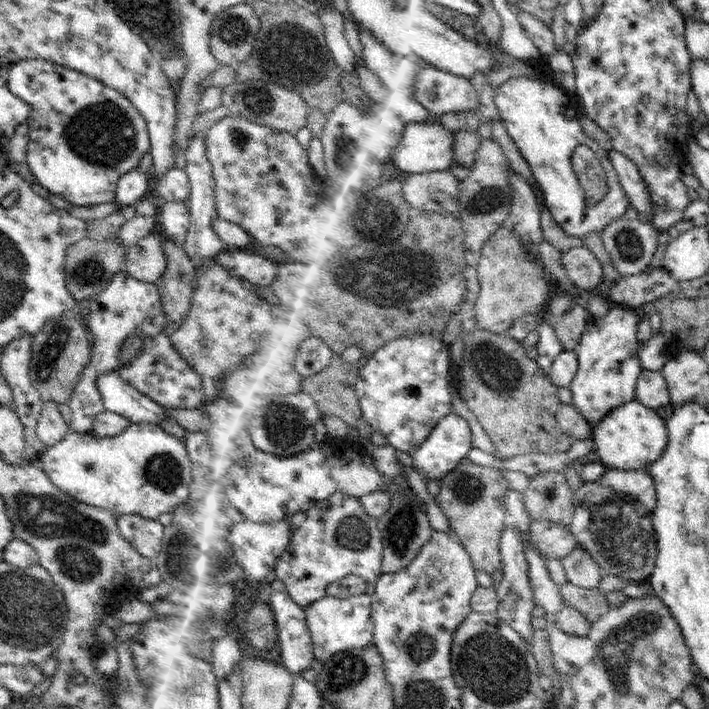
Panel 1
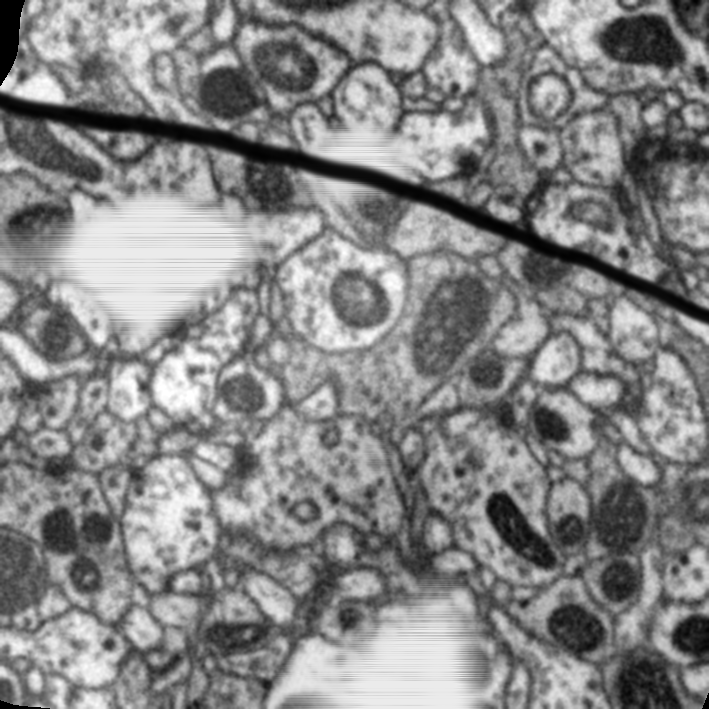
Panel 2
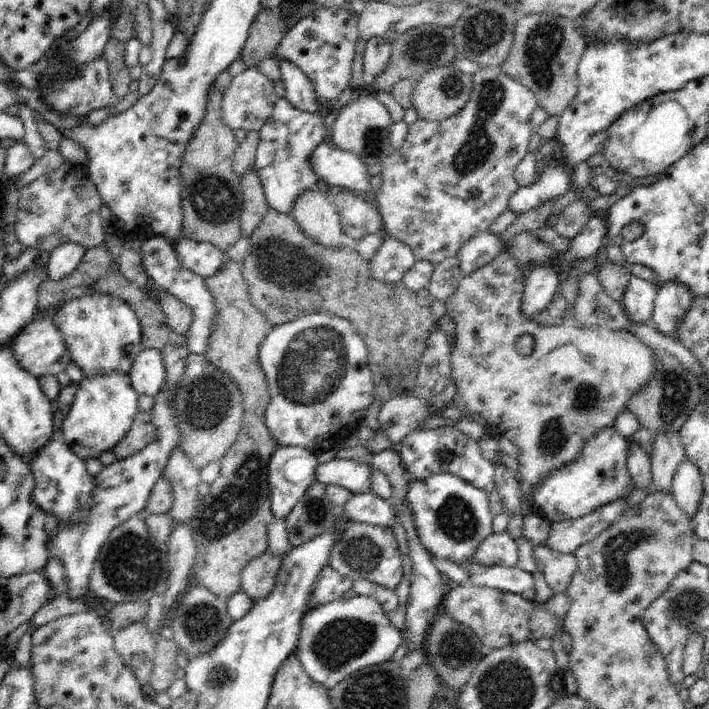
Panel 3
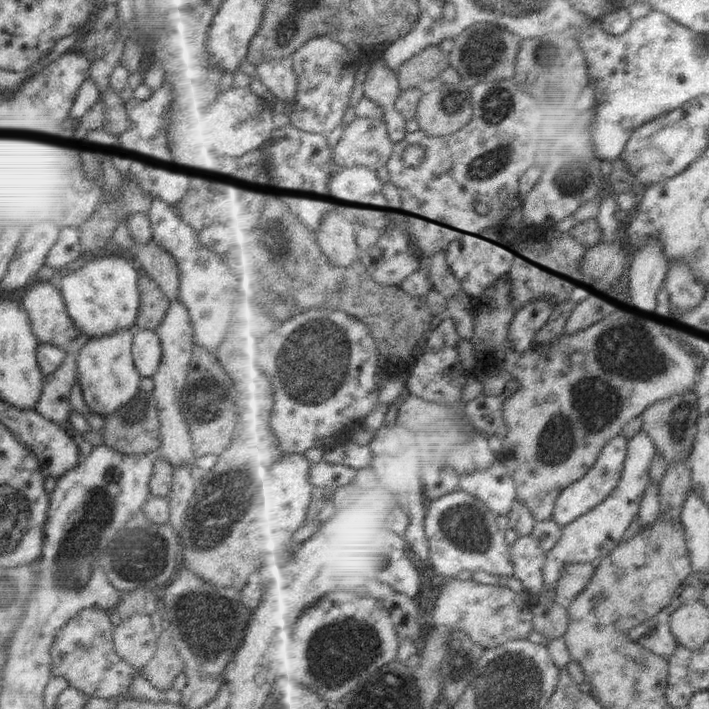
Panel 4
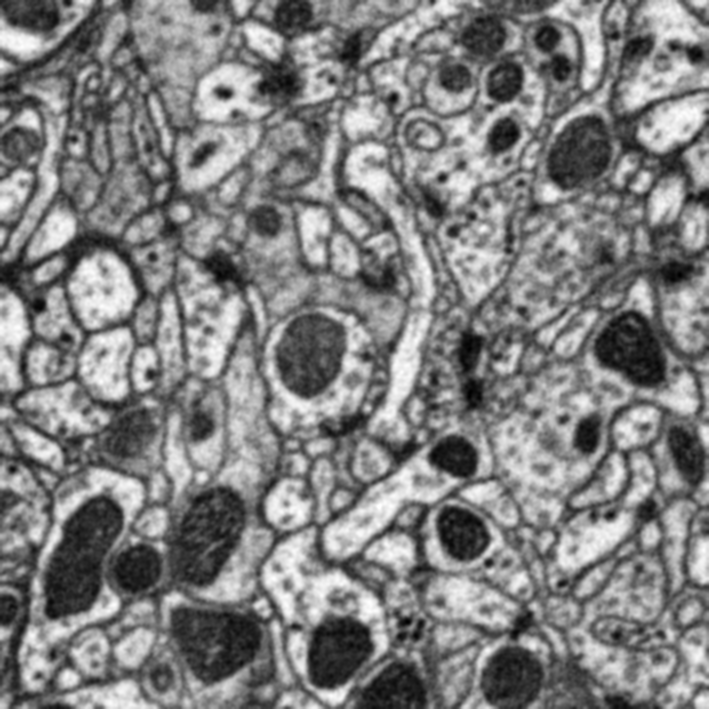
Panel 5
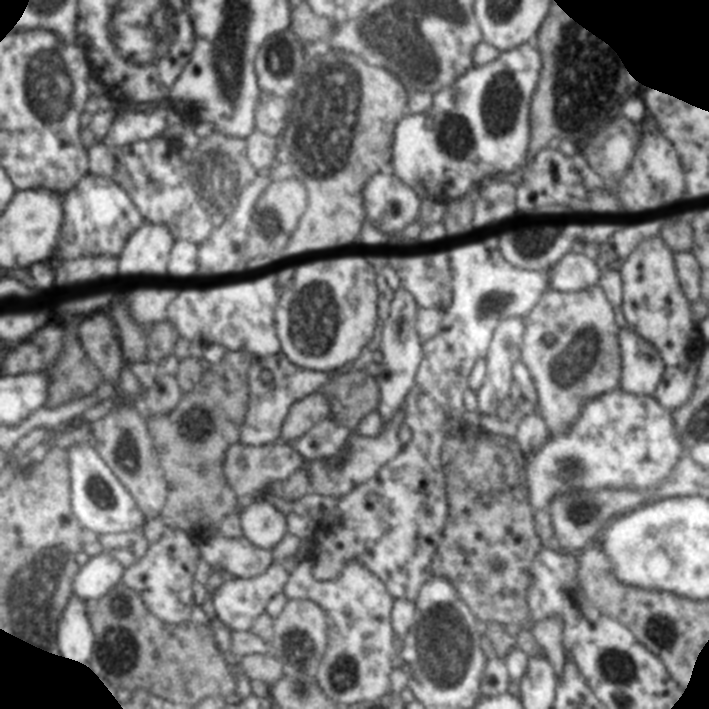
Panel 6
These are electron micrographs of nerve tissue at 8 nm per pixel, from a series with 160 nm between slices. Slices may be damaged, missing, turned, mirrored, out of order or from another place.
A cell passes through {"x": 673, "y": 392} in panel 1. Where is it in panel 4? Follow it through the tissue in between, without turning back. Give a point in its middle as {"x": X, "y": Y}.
{"x": 42, "y": 303}

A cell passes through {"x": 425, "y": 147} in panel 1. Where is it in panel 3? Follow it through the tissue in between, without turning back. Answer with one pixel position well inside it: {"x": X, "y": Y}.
{"x": 337, "y": 170}

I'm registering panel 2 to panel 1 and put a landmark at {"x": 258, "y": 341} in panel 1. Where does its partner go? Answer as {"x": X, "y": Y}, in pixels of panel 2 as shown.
{"x": 340, "y": 444}

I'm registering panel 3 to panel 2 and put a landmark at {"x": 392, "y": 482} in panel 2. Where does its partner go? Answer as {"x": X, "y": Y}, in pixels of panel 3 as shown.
{"x": 469, "y": 273}

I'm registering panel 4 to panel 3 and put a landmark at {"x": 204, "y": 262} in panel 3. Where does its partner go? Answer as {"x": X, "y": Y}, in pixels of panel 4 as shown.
{"x": 207, "y": 241}

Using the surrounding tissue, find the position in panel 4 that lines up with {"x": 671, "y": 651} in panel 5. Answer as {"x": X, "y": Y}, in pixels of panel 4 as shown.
{"x": 673, "y": 657}

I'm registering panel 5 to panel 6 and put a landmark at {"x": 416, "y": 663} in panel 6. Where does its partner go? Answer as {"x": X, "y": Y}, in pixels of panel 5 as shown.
{"x": 569, "y": 120}

